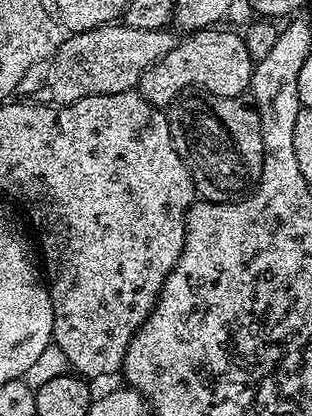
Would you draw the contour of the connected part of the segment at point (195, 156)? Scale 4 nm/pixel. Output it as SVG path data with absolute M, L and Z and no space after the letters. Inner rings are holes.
M184 93L166 108L173 149L177 149L184 169L191 174L191 180L200 192L243 193L258 184L263 164L261 121L258 110L250 102L243 102L242 98Z

